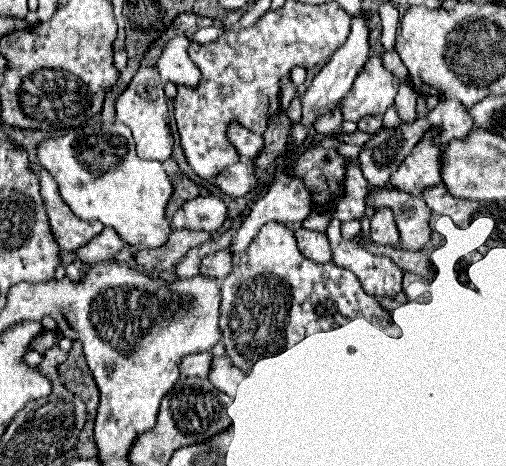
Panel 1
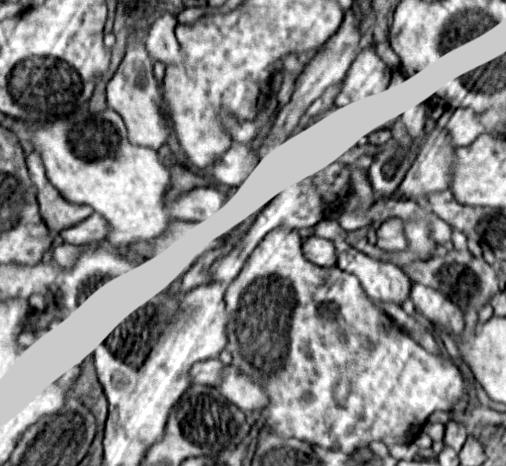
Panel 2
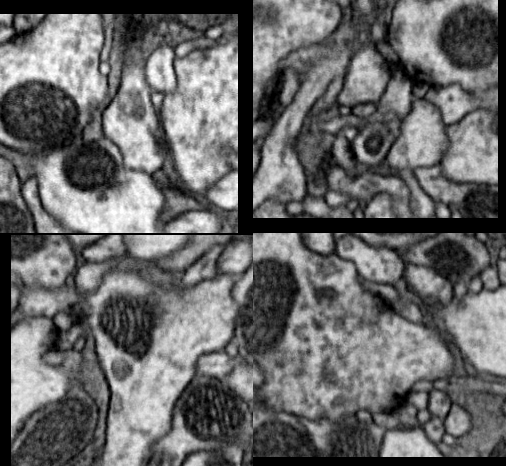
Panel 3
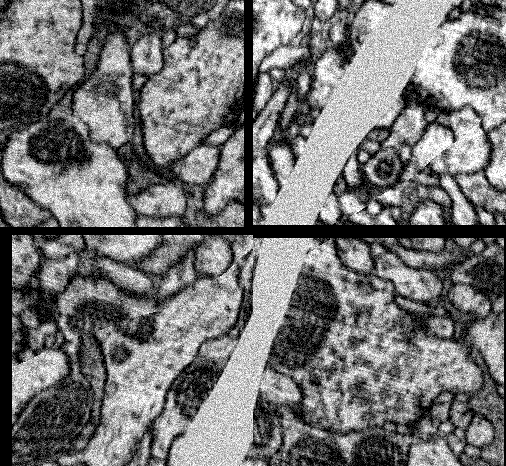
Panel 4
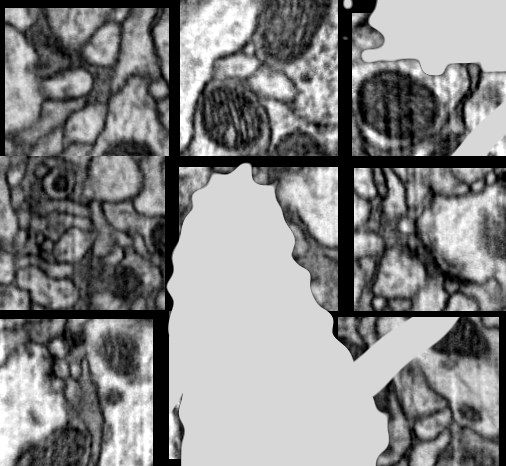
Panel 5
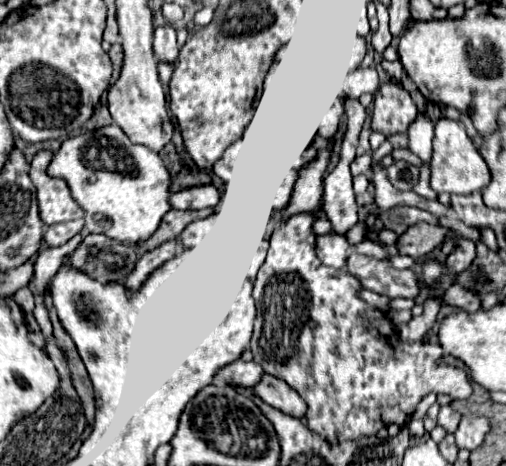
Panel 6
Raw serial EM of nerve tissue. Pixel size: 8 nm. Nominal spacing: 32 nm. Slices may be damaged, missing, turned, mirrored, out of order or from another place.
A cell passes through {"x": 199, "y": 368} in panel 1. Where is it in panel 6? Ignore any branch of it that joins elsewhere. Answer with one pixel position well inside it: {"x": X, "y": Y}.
{"x": 243, "y": 373}

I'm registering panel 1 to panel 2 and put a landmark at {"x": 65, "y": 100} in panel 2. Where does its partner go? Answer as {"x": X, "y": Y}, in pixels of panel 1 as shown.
{"x": 75, "y": 114}

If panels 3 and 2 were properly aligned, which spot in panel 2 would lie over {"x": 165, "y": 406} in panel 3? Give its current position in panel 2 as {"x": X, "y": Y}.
{"x": 161, "y": 414}

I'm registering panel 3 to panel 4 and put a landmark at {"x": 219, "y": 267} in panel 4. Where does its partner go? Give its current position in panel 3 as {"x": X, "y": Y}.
{"x": 243, "y": 264}

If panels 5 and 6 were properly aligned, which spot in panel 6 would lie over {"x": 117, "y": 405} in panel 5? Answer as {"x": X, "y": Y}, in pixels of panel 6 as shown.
{"x": 99, "y": 367}

